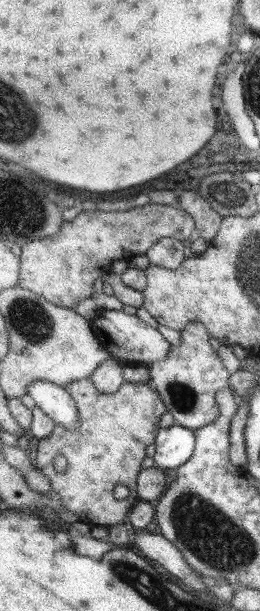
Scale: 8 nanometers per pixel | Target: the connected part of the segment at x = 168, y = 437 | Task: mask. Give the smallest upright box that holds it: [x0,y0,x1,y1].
[154,425,197,469]

